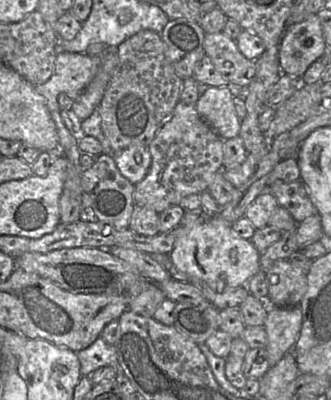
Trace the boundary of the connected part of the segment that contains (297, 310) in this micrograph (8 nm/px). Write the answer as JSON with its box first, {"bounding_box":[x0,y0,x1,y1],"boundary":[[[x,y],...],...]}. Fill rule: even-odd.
{"bounding_box":[264,306,303,367],"boundary":[[[269,306],[264,327],[267,333],[266,350],[270,367],[292,351],[299,337],[303,315],[300,306]]]}

